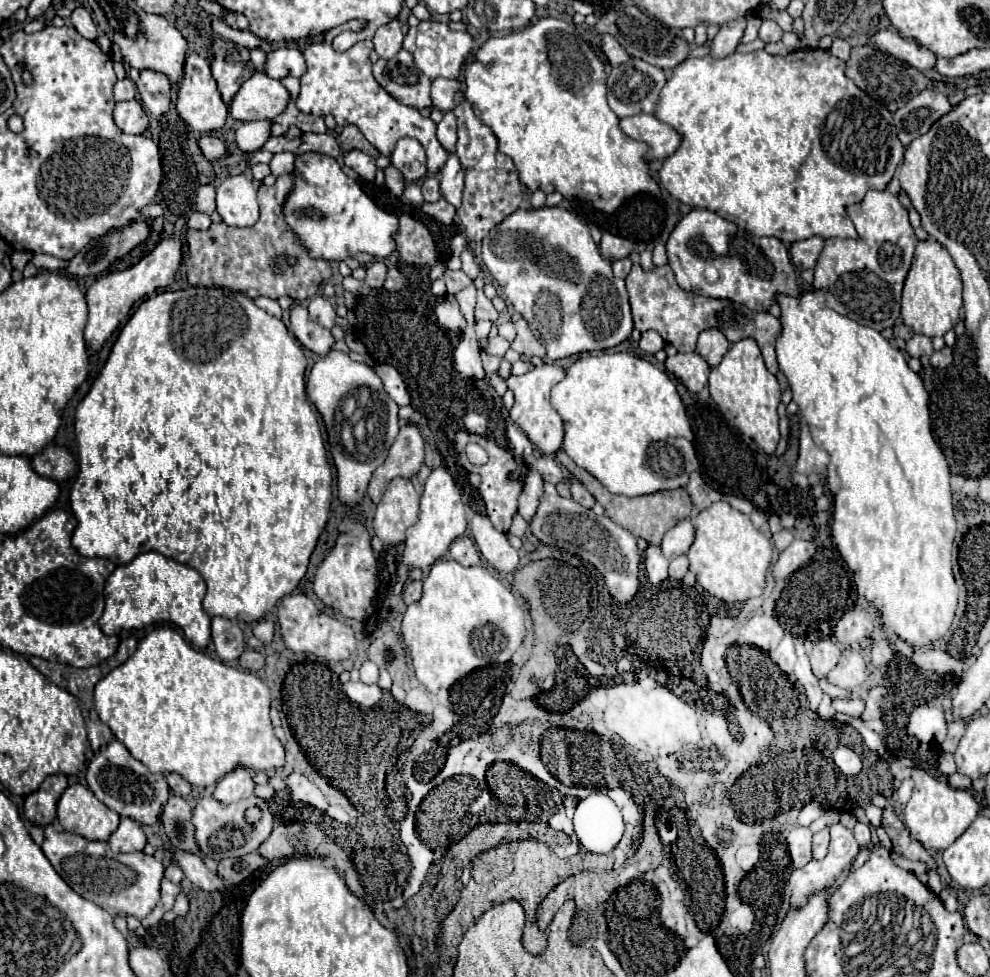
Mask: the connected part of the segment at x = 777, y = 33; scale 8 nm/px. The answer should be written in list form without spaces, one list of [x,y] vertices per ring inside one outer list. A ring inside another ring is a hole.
[[[762,21],[760,31],[758,31],[758,37],[764,43],[774,43],[774,41],[780,41],[782,39],[782,29],[776,25],[776,21]]]

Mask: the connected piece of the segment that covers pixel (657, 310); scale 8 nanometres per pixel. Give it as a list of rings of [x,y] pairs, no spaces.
[[[634,265],[630,275],[626,277],[626,289],[630,295],[634,327],[638,331],[650,331],[650,329],[658,331],[662,335],[662,339],[666,343],[674,345],[680,353],[696,351],[696,339],[706,329],[722,331],[730,343],[750,337],[758,345],[764,345],[764,347],[760,347],[760,351],[762,351],[768,371],[778,373],[774,343],[780,333],[780,321],[772,313],[758,315],[756,311],[752,311],[740,303],[728,301],[728,299],[712,299],[712,297],[684,291],[674,281],[674,273],[672,273],[670,265],[656,267],[654,271],[644,271],[640,265]]]

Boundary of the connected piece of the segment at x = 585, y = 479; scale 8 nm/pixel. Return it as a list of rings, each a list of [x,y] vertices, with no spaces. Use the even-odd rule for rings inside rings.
[[[562,451],[556,453],[558,461],[574,475],[574,479],[578,479],[590,493],[592,497],[606,509],[606,515],[622,525],[624,529],[628,529],[632,535],[636,537],[642,537],[646,539],[650,545],[660,545],[664,533],[668,529],[672,529],[676,523],[680,523],[682,519],[690,517],[692,515],[692,501],[690,501],[690,495],[686,493],[686,489],[672,489],[672,491],[656,491],[656,493],[650,493],[650,495],[642,495],[642,497],[624,497],[624,495],[614,495],[610,493],[596,477],[592,477],[588,471],[576,467]]]

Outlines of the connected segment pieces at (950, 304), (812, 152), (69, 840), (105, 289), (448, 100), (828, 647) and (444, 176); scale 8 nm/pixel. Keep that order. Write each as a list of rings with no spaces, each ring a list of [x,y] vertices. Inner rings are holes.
[[[934,239],[918,241],[914,261],[902,291],[902,321],[914,333],[926,337],[944,337],[958,321],[962,309],[962,279],[960,273],[940,243]]]
[[[760,49],[760,51],[752,51],[752,53],[732,53],[722,59],[712,59],[712,57],[686,59],[684,63],[680,63],[674,69],[672,77],[664,85],[664,89],[660,93],[660,103],[658,103],[658,109],[654,115],[660,121],[676,127],[676,131],[680,131],[684,137],[678,151],[674,155],[670,155],[668,159],[664,159],[664,165],[660,169],[660,181],[672,197],[676,197],[678,201],[682,201],[686,205],[714,211],[720,217],[724,217],[726,221],[732,221],[738,227],[744,227],[746,231],[750,231],[754,235],[776,237],[784,243],[794,243],[800,239],[808,239],[812,235],[820,235],[824,239],[828,239],[828,237],[856,239],[858,233],[856,233],[854,223],[848,217],[846,209],[854,203],[860,203],[868,189],[878,189],[878,191],[886,189],[906,151],[906,147],[900,143],[900,139],[896,135],[896,127],[892,123],[892,113],[884,105],[880,105],[878,101],[868,97],[862,89],[858,89],[852,83],[852,79],[848,79],[844,75],[844,61],[840,61],[838,57],[830,55],[824,49],[798,49],[788,55],[770,55],[764,49]]]
[[[52,825],[44,827],[42,851],[56,869],[56,873],[84,899],[96,903],[110,915],[134,915],[144,919],[160,901],[160,879],[164,875],[164,865],[138,853],[112,853],[104,841],[88,841],[74,833],[58,833]]]
[[[168,235],[146,257],[142,257],[134,267],[130,267],[126,271],[118,271],[118,273],[108,273],[108,275],[96,279],[96,283],[86,291],[90,315],[88,315],[84,337],[86,337],[86,343],[90,343],[90,351],[96,351],[102,347],[102,343],[128,317],[128,313],[136,301],[154,293],[156,289],[168,287],[174,281],[180,263],[182,263],[182,243],[176,235]]]
[[[434,79],[432,81],[432,103],[440,111],[452,111],[456,107],[456,93],[464,91],[460,81],[450,79]]]
[[[822,639],[820,643],[816,643],[816,647],[810,653],[810,661],[812,661],[812,671],[816,677],[824,677],[828,675],[828,671],[838,663],[840,659],[840,645],[832,639]]]
[[[454,153],[448,157],[446,165],[438,171],[438,181],[440,181],[442,197],[458,209],[460,201],[462,201],[462,191],[464,191],[464,173],[462,173],[460,161]]]

